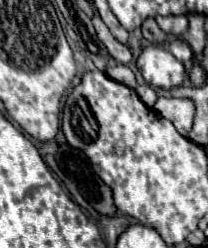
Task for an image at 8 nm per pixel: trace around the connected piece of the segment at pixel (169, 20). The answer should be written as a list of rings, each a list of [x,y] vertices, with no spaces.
[[[159,16],[155,20],[157,20],[159,28],[173,38],[181,38],[189,30],[187,16]]]

